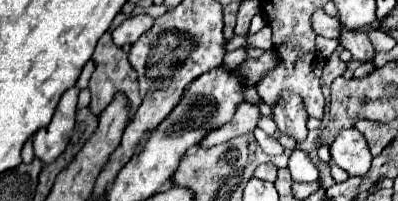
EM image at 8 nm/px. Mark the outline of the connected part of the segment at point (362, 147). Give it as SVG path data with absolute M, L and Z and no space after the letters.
M355 128L341 130L341 134L329 146L329 152L331 160L349 176L365 176L373 158L367 154L367 142L363 142L363 136Z

